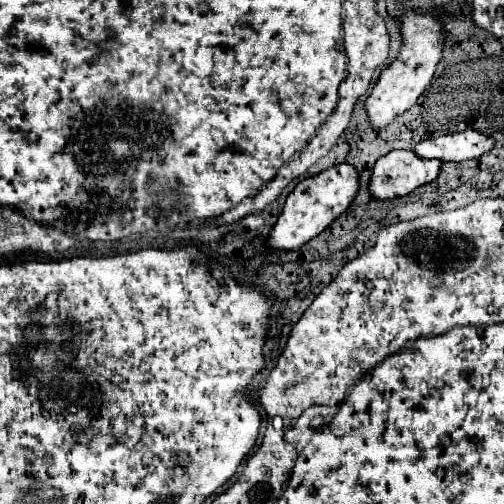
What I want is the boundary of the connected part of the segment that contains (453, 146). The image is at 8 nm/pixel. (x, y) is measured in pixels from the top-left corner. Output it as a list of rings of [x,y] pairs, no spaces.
[[[464,130],[456,134],[438,136],[432,140],[424,140],[414,148],[414,154],[418,158],[428,160],[440,160],[440,162],[464,162],[472,158],[480,158],[482,154],[490,152],[494,146],[494,140],[490,136],[484,136],[478,130]]]

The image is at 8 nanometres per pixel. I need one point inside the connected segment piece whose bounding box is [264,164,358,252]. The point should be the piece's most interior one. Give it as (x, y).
(315, 202)

